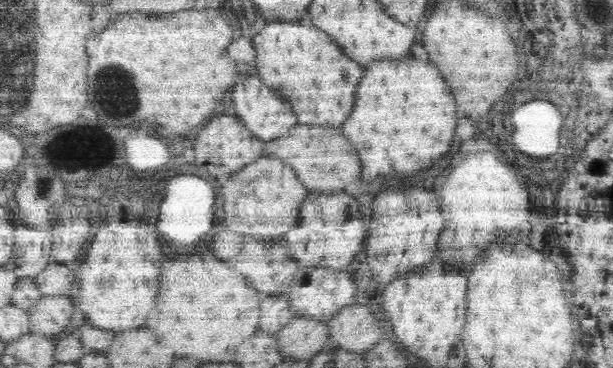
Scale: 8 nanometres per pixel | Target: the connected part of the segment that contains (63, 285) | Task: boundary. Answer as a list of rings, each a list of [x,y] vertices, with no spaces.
[[[49,263],[48,266],[37,275],[33,276],[37,288],[43,295],[73,295],[76,288],[75,274],[68,264]]]

